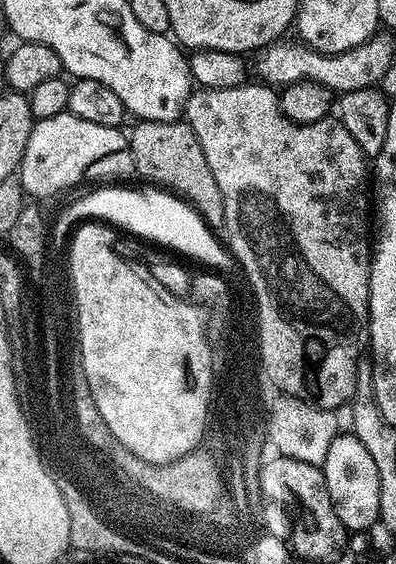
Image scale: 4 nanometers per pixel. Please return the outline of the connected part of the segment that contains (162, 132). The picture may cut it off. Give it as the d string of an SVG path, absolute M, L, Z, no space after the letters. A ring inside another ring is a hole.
M185 120L176 122L143 122L128 134L128 149L134 157L137 177L147 178L147 183L178 195L184 202L190 203L200 217L211 228L221 227L224 223L224 196L220 196L220 187L216 185L216 176L204 160L204 148L196 140L196 132Z

